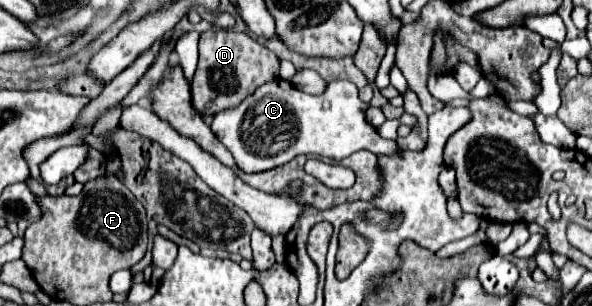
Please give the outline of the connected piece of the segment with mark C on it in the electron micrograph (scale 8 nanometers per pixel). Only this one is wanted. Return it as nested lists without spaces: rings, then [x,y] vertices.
[[[272,80],[246,96],[236,108],[214,114],[212,132],[232,152],[244,172],[262,172],[290,162],[300,154],[342,160],[358,150],[398,156],[398,144],[380,138],[366,120],[368,104],[358,98],[358,88],[346,80],[334,80],[318,96],[296,90],[286,80]]]

